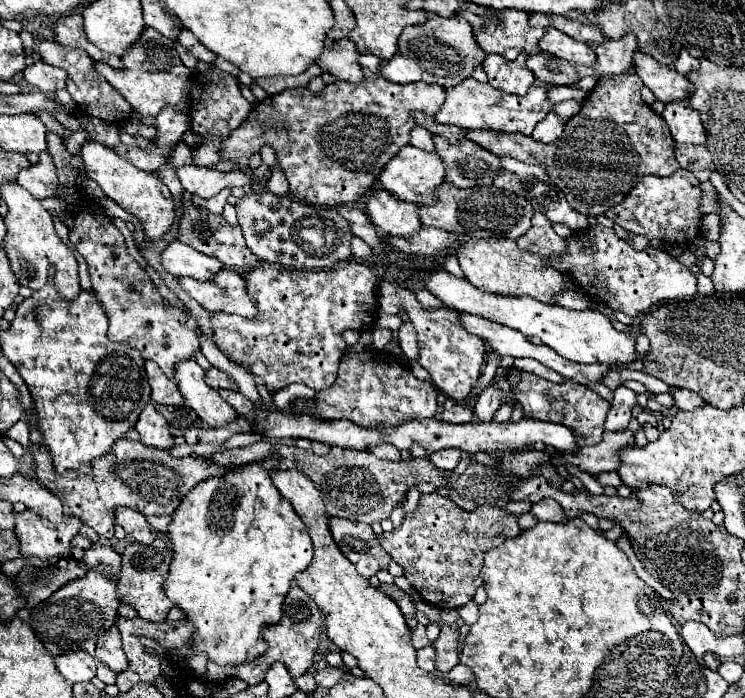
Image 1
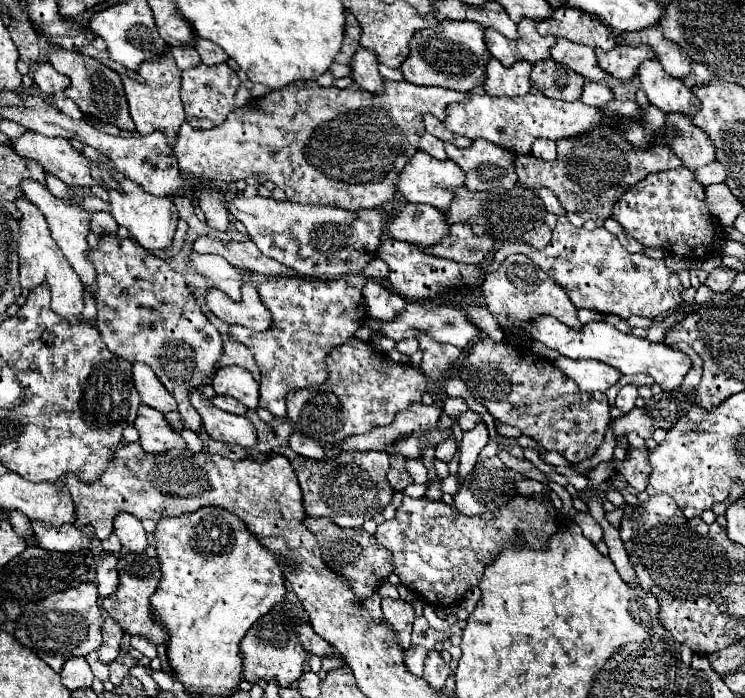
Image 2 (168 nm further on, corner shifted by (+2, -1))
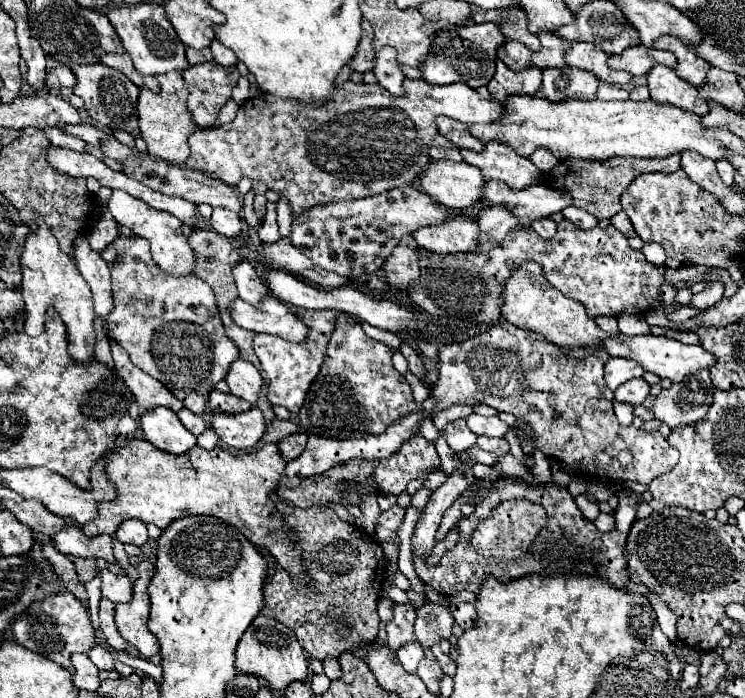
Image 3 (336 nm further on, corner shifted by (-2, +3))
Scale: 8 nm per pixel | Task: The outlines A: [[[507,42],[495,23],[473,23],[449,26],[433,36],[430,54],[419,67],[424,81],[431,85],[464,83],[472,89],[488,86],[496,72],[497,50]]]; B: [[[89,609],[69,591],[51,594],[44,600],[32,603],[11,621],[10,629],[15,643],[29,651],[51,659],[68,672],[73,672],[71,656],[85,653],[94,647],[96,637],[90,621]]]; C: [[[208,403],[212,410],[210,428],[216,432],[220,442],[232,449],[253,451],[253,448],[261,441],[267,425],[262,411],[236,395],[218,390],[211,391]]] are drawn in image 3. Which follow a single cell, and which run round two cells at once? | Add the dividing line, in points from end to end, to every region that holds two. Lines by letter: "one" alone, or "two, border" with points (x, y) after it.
A: one
B: one
C: two, border (252, 406), (242, 412), (212, 413)

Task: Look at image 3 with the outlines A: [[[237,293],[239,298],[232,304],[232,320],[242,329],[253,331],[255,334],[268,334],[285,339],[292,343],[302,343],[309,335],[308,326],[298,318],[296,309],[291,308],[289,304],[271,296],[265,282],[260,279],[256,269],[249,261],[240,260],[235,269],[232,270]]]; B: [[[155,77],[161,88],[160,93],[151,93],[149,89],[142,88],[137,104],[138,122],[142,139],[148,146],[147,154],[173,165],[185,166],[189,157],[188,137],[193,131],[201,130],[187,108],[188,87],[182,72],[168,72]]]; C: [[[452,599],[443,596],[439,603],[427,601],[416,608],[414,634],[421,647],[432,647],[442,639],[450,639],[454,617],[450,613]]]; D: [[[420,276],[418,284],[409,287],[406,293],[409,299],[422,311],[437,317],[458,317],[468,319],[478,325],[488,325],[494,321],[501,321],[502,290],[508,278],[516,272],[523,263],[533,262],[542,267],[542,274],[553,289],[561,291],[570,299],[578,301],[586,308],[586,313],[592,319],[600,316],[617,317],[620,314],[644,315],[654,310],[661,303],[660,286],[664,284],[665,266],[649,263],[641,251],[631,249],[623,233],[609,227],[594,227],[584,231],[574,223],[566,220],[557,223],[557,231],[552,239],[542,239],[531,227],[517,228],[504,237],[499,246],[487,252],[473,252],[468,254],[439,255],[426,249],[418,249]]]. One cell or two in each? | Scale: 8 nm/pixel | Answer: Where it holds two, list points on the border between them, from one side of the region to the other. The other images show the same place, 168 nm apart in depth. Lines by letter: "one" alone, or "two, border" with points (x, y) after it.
A: two, border (270, 296), (258, 305), (250, 304), (238, 298)
B: one
C: one
D: one

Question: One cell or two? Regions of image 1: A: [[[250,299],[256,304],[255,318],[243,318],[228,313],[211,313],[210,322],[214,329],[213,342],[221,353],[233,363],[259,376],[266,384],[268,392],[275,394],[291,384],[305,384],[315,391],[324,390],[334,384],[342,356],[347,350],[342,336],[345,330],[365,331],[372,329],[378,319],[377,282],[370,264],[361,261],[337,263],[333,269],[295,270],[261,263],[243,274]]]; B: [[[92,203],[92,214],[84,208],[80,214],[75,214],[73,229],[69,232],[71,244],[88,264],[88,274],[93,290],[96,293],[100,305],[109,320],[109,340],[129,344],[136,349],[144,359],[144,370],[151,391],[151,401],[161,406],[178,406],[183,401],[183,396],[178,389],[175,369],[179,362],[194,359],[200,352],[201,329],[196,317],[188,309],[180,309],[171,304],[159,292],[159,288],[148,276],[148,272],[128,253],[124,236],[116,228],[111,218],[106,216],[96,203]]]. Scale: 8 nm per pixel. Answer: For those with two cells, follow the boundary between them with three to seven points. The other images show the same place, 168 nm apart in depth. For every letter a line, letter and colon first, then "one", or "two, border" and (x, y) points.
A: one
B: two, border (145, 361), (152, 360), (171, 381), (176, 383)

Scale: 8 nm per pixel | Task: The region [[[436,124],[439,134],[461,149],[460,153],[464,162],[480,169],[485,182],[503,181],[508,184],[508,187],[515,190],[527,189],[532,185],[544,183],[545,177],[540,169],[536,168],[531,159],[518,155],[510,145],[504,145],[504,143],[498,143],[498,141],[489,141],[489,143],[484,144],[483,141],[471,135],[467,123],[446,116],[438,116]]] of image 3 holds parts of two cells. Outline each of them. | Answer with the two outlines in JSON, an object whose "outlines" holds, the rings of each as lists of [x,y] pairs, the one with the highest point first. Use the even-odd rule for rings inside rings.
{"outlines":[[[[438,116],[436,124],[439,134],[446,137],[448,141],[454,143],[461,150],[484,151],[485,144],[480,139],[476,139],[476,137],[471,135],[467,123],[462,123],[461,121],[456,121],[446,116]]],[[[489,141],[484,151],[460,150],[468,165],[480,169],[485,182],[498,180],[518,190],[544,183],[545,177],[529,158],[518,155],[510,145]]]]}

